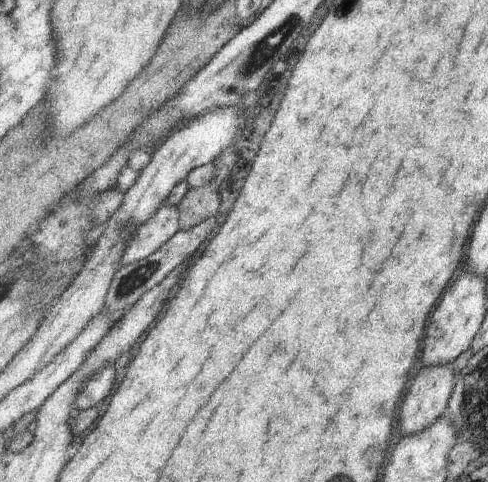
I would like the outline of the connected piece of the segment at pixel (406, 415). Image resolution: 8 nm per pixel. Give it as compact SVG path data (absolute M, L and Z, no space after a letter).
M455 364L423 366L411 382L409 396L401 406L400 436L423 431L445 416L450 408L450 401L458 380L459 374L455 372Z

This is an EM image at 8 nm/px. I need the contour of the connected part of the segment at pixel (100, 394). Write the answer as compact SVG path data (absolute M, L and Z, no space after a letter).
M108 365L98 375L94 375L78 395L75 408L80 411L90 410L97 404L108 401L107 396L115 388L115 370L113 365Z

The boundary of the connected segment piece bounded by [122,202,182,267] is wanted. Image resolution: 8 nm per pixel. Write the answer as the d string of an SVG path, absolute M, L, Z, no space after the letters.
M165 205L133 235L122 255L122 267L136 264L155 255L167 242L170 242L181 230L178 206Z

